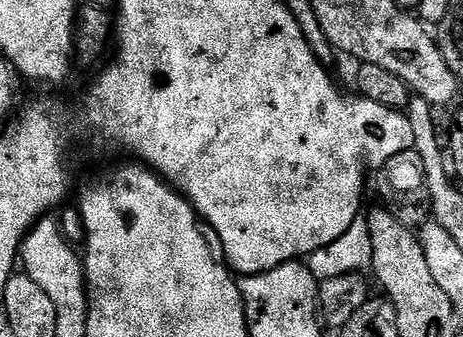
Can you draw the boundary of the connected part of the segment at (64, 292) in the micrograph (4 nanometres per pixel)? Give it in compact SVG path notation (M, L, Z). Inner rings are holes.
M43 217L30 228L27 236L22 241L20 248L20 263L25 274L30 276L44 293L52 300L55 307L70 310L70 315L74 319L81 320L84 315L83 308L87 306L88 296L84 290L84 263L73 251L75 249L62 234L61 226L54 223L50 217Z

